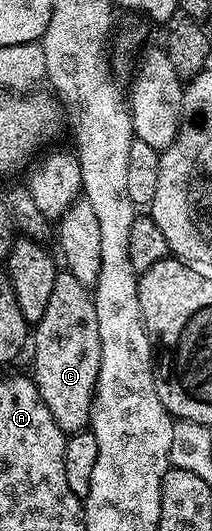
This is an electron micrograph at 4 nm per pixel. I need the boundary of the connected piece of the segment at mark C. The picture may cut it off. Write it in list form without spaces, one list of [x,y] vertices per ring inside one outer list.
[[[68,270],[58,271],[55,287],[43,318],[31,336],[33,372],[31,379],[51,410],[51,418],[66,434],[86,431],[93,415],[93,395],[97,389],[101,365],[99,318],[95,318],[93,293],[74,278]]]

